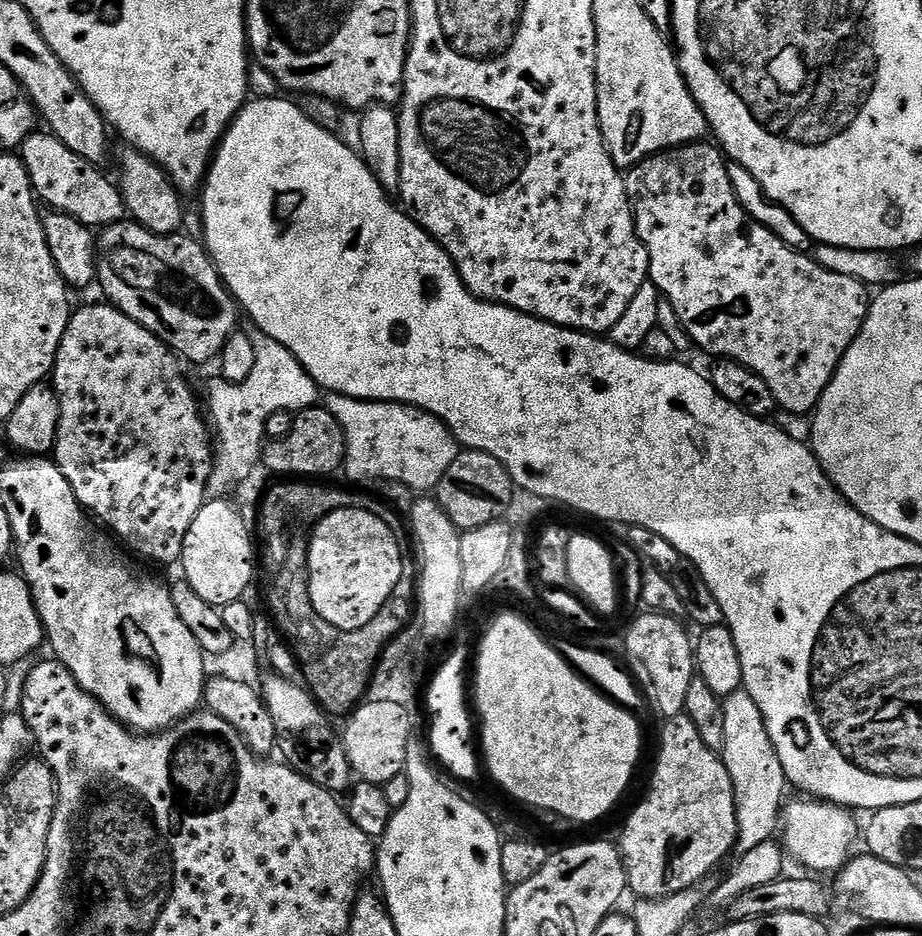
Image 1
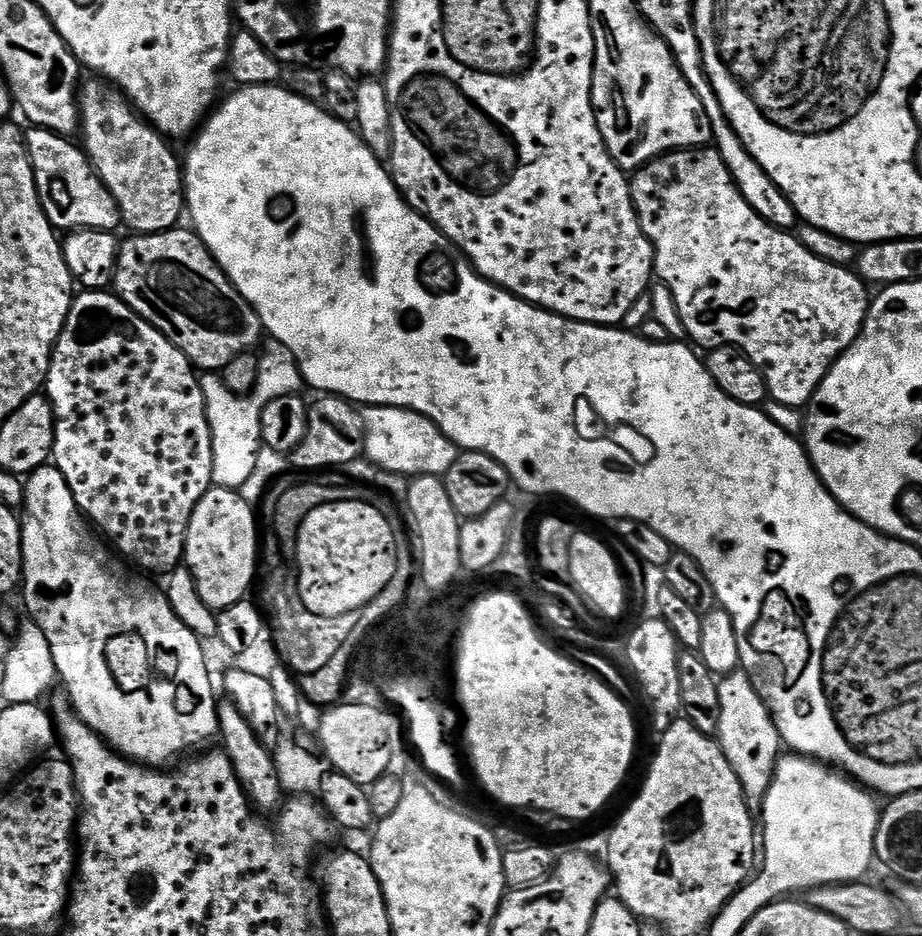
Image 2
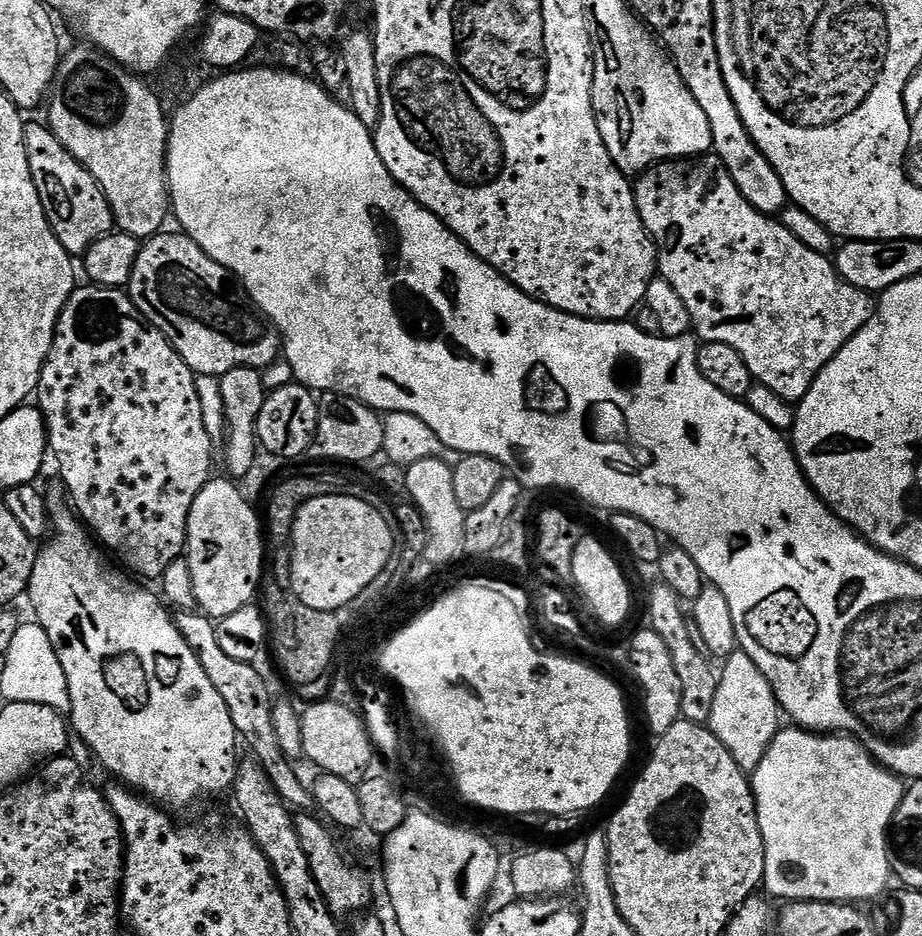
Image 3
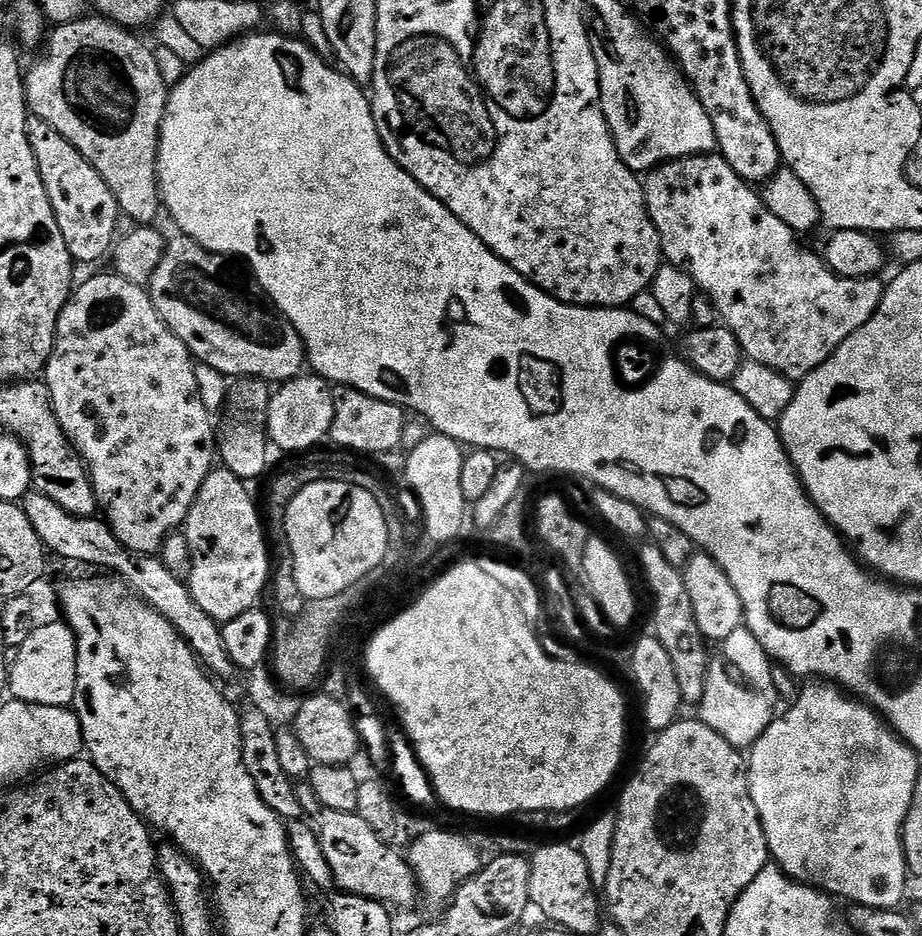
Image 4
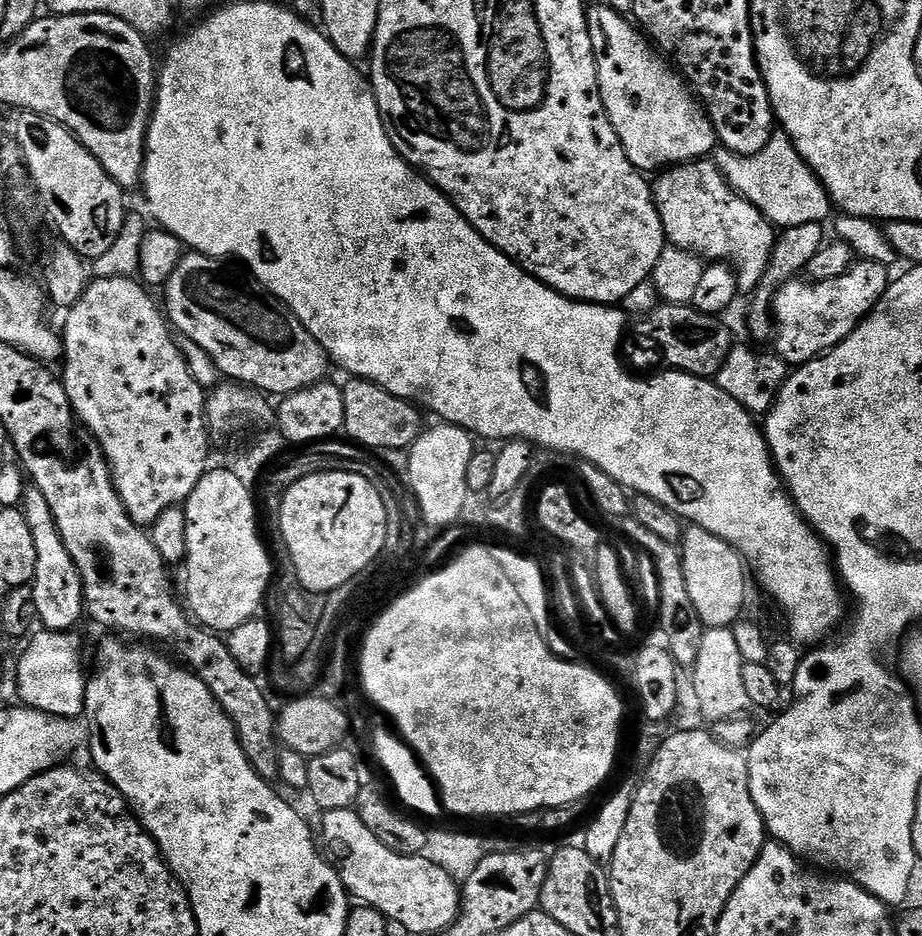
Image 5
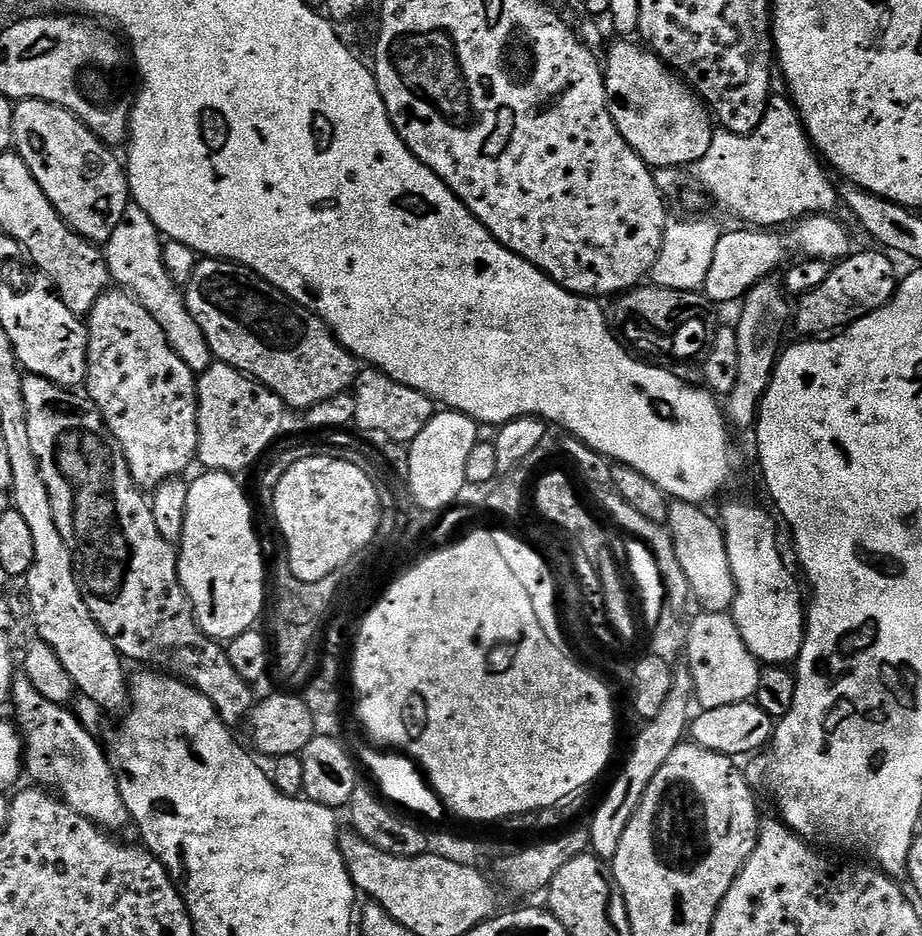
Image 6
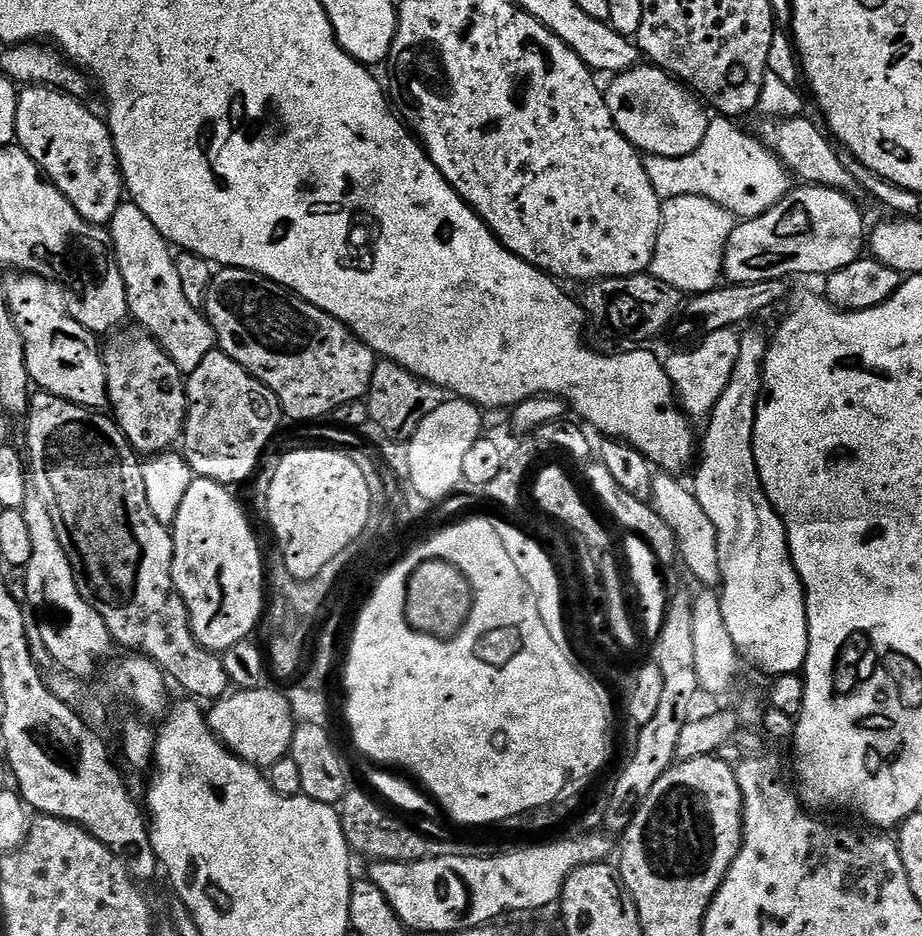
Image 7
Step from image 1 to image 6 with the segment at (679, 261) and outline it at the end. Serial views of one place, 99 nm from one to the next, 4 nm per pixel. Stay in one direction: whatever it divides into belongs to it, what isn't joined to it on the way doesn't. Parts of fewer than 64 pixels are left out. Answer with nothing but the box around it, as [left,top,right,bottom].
[794,251,898,338]

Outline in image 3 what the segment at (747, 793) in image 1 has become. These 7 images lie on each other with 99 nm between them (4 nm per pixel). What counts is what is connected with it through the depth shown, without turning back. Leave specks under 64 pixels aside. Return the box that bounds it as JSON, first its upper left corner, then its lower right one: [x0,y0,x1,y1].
[710,676,782,774]

